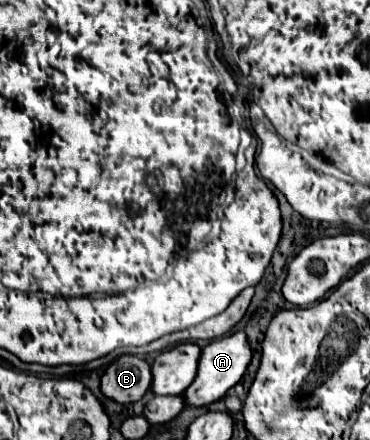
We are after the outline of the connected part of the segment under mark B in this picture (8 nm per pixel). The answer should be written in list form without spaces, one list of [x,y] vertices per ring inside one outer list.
[[[120,355],[118,359],[114,359],[100,381],[100,391],[120,403],[134,403],[138,401],[152,383],[152,373],[150,373],[150,365],[136,357],[136,355]]]

